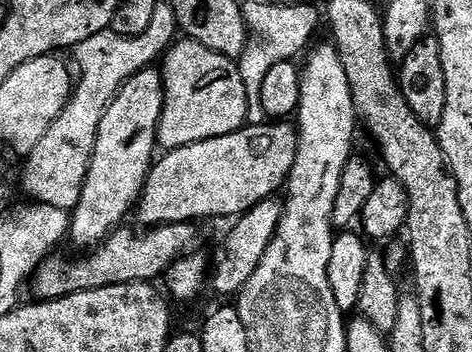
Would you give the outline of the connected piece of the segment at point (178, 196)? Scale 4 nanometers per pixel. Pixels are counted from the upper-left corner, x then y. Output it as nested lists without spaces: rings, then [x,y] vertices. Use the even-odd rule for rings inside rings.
[[[289,122],[264,123],[250,123],[238,132],[168,149],[149,172],[136,215],[141,215],[145,226],[192,224],[212,216],[240,218],[259,202],[276,197],[295,166],[297,129]]]

